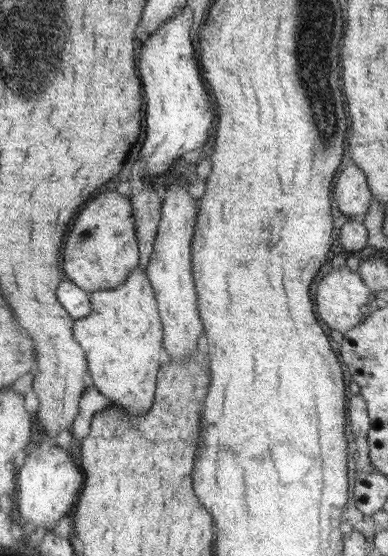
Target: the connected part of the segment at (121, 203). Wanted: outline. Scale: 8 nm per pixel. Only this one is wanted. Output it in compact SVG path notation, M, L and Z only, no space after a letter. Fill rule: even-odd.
M109 188L107 192L99 194L97 198L89 200L85 208L77 214L71 230L65 236L63 242L63 260L61 268L67 272L68 279L59 283L57 288L57 298L61 306L71 315L72 319L84 319L92 312L90 293L97 290L107 290L118 287L129 273L139 265L139 247L137 235L135 235L135 224L133 219L133 207L130 198L115 192Z

